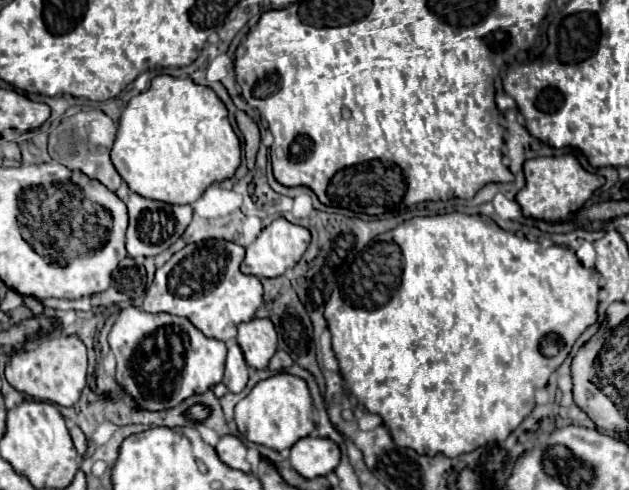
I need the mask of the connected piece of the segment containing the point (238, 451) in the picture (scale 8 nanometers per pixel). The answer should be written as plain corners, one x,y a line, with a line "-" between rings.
230,435
222,437
220,443
216,445
216,453
228,467
238,469
242,473
250,473
250,463
246,461
246,447
240,439
230,437

